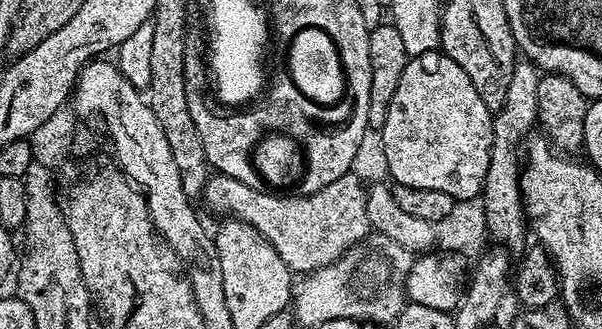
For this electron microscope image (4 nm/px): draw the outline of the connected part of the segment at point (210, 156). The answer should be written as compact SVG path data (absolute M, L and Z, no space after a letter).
M184 47L184 91L188 95L188 111L192 115L192 123L196 123L196 131L200 131L200 143L204 143L204 155L207 166L223 177L231 177L253 189L263 188L263 178L254 177L250 173L248 155L255 148L252 135L244 131L244 119L234 121L218 121L218 117L210 117L206 105L202 105L202 84L208 80L208 59L199 55L196 47Z

